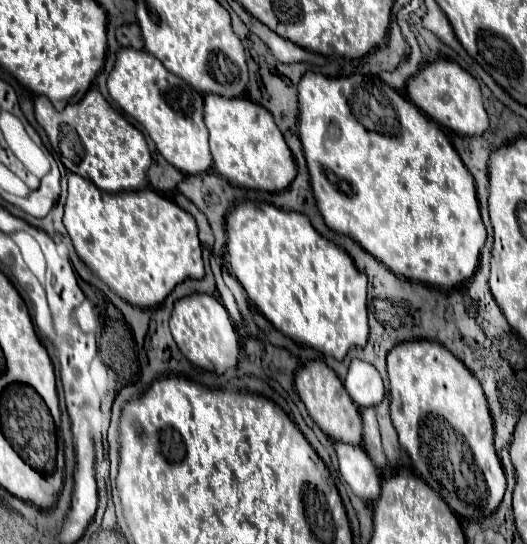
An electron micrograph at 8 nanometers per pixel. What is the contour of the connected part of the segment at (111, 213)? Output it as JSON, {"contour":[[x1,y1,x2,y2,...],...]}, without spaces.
{"contour":[[68,172,64,226,90,272,132,306,158,306,182,280,204,278,194,218,154,190,106,194,86,178]]}

